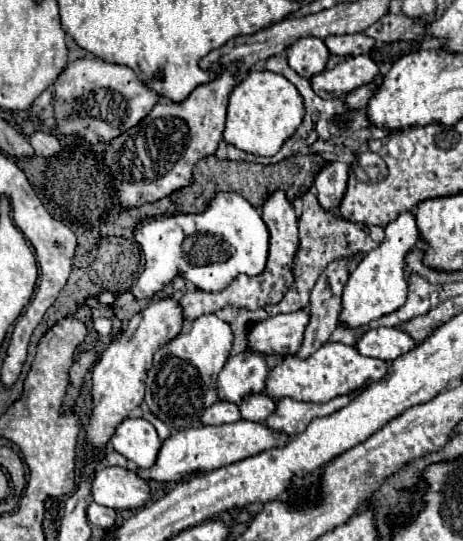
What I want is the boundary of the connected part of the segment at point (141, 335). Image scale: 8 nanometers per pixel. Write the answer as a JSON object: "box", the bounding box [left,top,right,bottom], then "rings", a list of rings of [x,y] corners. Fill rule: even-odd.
{"box":[88,297,184,451],"rings":[[[174,297],[158,299],[150,303],[146,309],[136,313],[126,327],[122,327],[122,335],[112,341],[96,361],[92,369],[92,399],[94,411],[88,425],[88,447],[94,451],[102,449],[116,425],[144,401],[144,381],[152,363],[152,355],[164,343],[174,339],[184,325],[184,311]]]}

